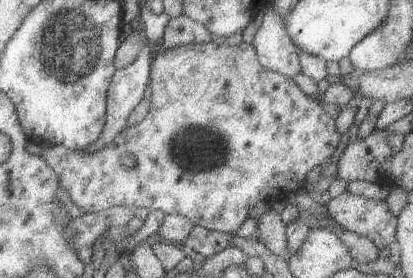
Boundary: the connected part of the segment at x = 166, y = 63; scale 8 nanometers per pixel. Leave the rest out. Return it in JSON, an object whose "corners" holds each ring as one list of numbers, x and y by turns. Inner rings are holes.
{"corners":[[208,42,206,44,188,44,188,46,178,46,178,48,164,47,156,53,151,86,153,88,152,110,146,120,140,126,128,127,112,144,102,148,102,152,100,150,98,152,84,152,84,149,71,149,62,145,44,147,43,156,46,157,48,164,58,172,62,187,69,192,71,200,86,213,108,210,112,206,128,206,132,210,149,208,150,211,162,210,167,215,184,214,184,216,190,216,196,225,209,228,211,231,240,232,240,228,248,222,252,210,260,202,286,201,288,196,304,189,310,170,329,160,334,154,334,150,342,142,336,120,332,120,322,110,320,102,316,102,316,98,310,98,305,94,293,78,266,68,262,64,261,56,253,42,242,42,240,45,234,46,228,43,219,46,216,42],[130,152,138,154,138,158,140,158,140,164,136,170,130,170,122,164,122,158]]}

